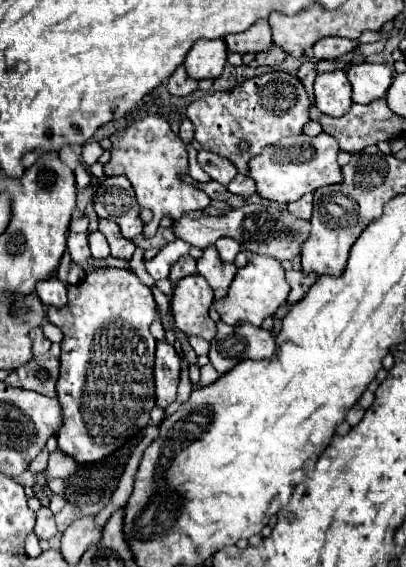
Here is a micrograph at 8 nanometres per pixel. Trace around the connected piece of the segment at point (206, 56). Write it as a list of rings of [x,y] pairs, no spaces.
[[[198,40],[188,52],[184,68],[194,80],[214,80],[222,74],[226,58],[228,50],[224,40]]]

